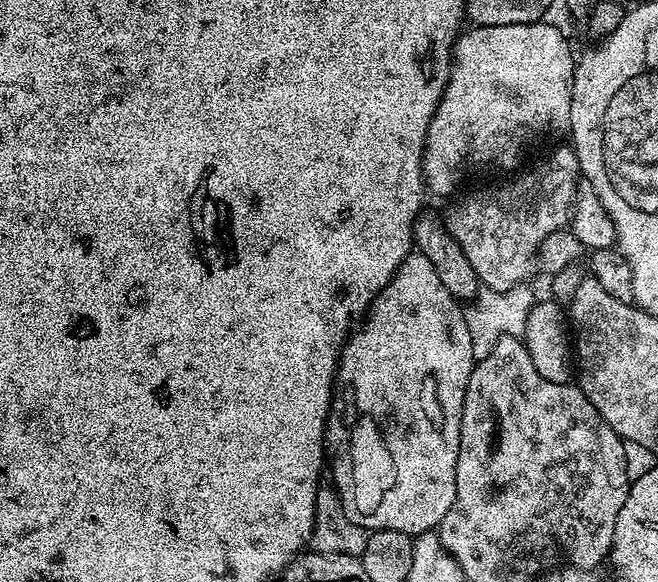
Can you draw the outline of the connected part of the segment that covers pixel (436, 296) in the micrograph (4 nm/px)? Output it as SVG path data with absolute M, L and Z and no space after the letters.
M413 250L408 253L402 266L398 266L391 282L372 301L366 313L366 319L363 321L363 323L365 322L364 328L357 327L339 349L334 395L328 411L328 425L324 431L324 442L330 468L332 464L332 476L336 479L334 487L340 494L340 501L346 510L346 518L350 518L350 522L369 530L377 528L398 530L402 534L415 538L424 532L439 529L448 511L456 506L456 463L458 462L458 446L460 445L462 406L474 363L471 354L470 333L467 330L464 311L461 301L455 300L450 294L450 290L446 290L446 286L442 286L442 281L438 279L438 270L434 270L430 258Z

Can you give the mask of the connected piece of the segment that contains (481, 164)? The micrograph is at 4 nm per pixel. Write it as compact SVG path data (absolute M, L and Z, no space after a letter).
M545 22L534 24L511 24L510 26L472 26L461 31L452 46L452 67L448 69L448 84L444 87L442 98L438 102L438 110L434 110L434 118L430 122L430 130L426 134L426 144L423 156L423 176L425 187L440 196L446 196L454 191L456 186L472 171L482 168L510 168L518 160L524 146L535 136L544 131L556 136L568 132L570 126L570 98L572 97L572 73L576 71L576 60L572 56L572 48L568 45L569 37L559 32L554 26Z

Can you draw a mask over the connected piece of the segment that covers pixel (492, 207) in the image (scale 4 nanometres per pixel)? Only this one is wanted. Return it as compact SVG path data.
M571 146L556 148L533 172L524 172L497 188L480 188L477 192L468 192L457 204L448 208L448 216L443 217L445 228L462 246L462 254L466 254L470 266L474 266L474 274L480 279L485 289L508 291L516 284L525 283L537 263L539 248L548 235L563 229L572 218L572 203L576 201L576 186L581 179L580 163L576 157L576 149Z

